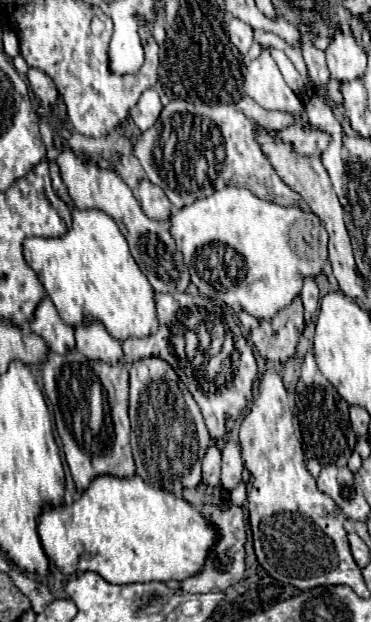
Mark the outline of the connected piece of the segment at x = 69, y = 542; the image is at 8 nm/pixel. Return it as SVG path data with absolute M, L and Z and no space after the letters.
M108 474L96 476L78 500L60 506L44 506L38 516L38 536L46 556L62 574L76 576L82 572L96 572L110 584L166 582L194 576L200 572L200 564L204 564L212 540L216 540L216 532L204 524L204 516L184 498L154 488L140 476L118 478Z

